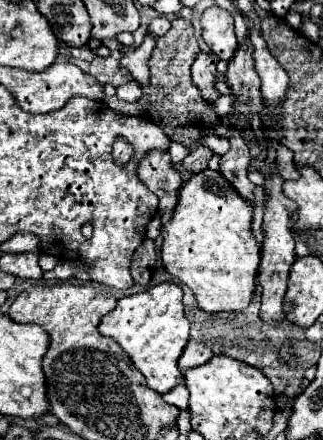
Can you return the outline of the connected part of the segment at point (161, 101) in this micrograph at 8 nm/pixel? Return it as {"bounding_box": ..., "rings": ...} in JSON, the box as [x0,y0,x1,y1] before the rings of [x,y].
{"bounding_box":[106,18,218,172],"rings":[[[176,18],[176,20],[172,20],[170,30],[156,40],[156,46],[154,46],[152,58],[150,58],[152,82],[150,82],[150,86],[142,86],[142,100],[138,104],[130,104],[116,96],[106,98],[106,104],[114,112],[124,114],[124,116],[144,114],[148,120],[158,124],[164,130],[164,134],[170,136],[170,140],[176,140],[176,142],[188,146],[192,152],[184,158],[182,164],[190,172],[202,172],[208,168],[208,160],[212,158],[212,152],[200,144],[200,138],[214,134],[212,124],[218,122],[218,116],[214,114],[212,106],[202,100],[198,88],[190,80],[190,68],[192,68],[198,52],[200,52],[200,48],[194,38],[192,24],[188,20]]]}

